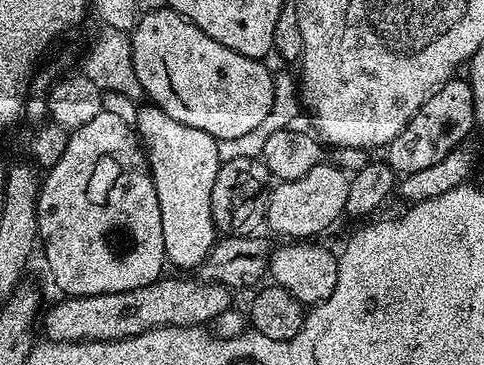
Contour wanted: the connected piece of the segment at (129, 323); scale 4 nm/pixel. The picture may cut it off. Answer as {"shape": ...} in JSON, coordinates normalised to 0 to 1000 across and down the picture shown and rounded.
{"shape":[[[364,753],[372,759],[333,756],[329,764],[314,770],[293,786],[277,786],[269,797],[250,803],[213,803],[192,814],[145,814],[134,811],[132,825],[118,836],[107,836],[87,868],[97,932],[101,934],[250,934],[256,923],[275,923],[287,912],[300,912],[326,896],[357,890],[360,896],[421,896],[432,885],[444,882],[461,858],[473,855],[481,844],[479,814],[481,795],[469,781],[455,781],[446,770],[426,770],[403,764],[405,770],[386,770],[386,756]]]}

